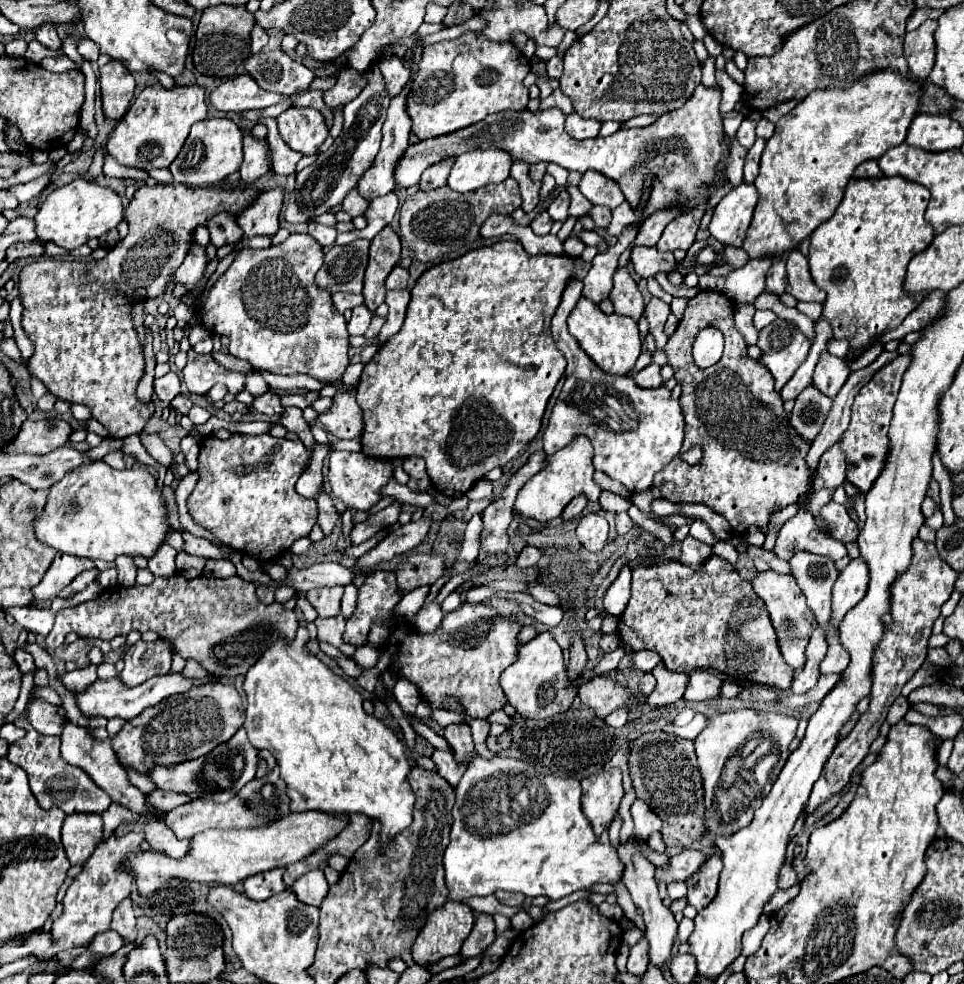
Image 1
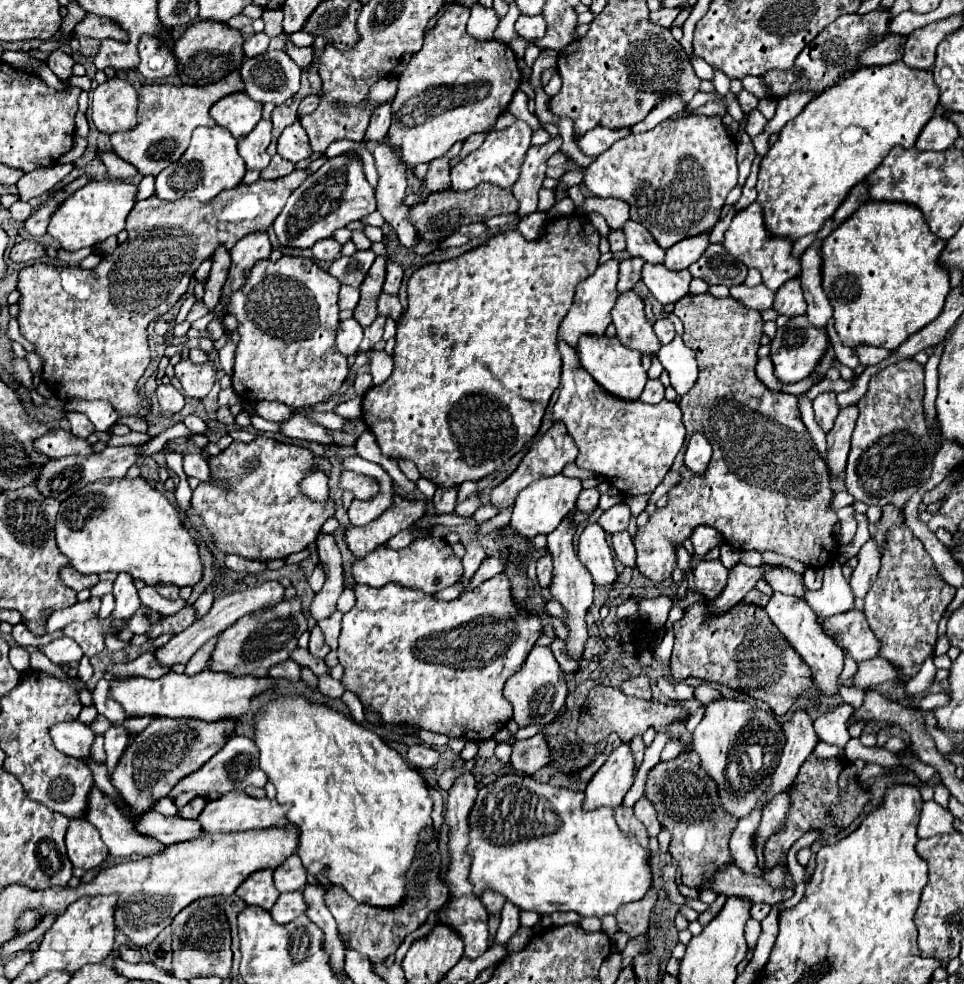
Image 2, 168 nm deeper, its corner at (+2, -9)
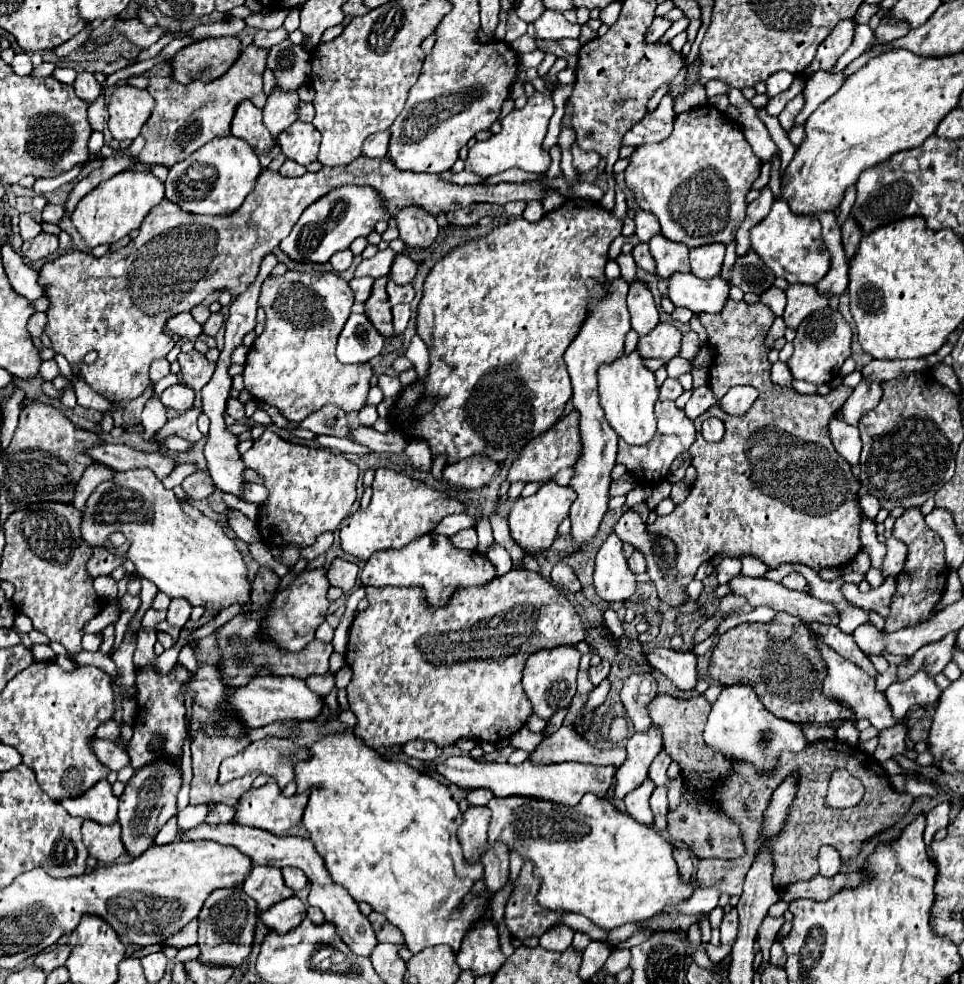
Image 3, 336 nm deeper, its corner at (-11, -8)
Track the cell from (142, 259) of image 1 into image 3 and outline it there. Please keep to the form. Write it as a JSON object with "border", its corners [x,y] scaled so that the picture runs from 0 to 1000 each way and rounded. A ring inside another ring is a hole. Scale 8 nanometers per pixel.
{"border":[[[370,160],[366,166],[358,170],[335,170],[329,176],[316,176],[312,180],[291,180],[289,176],[283,176],[279,172],[271,174],[265,186],[265,192],[256,198],[254,206],[248,214],[244,214],[238,221],[217,221],[217,218],[200,218],[188,214],[182,206],[169,202],[155,218],[150,221],[150,227],[144,231],[144,239],[134,245],[132,251],[123,255],[113,255],[107,261],[99,261],[94,257],[86,255],[72,255],[55,265],[49,265],[40,277],[40,286],[47,292],[47,300],[51,302],[51,316],[49,316],[49,332],[47,338],[51,340],[55,355],[63,359],[72,369],[84,369],[86,363],[92,357],[101,357],[101,367],[90,371],[84,369],[84,381],[88,389],[115,410],[132,410],[140,403],[144,403],[155,391],[155,373],[159,365],[171,363],[179,353],[179,345],[171,338],[171,328],[179,320],[188,316],[198,316],[202,310],[206,310],[215,300],[221,296],[235,294],[240,300],[250,300],[262,284],[267,282],[269,267],[275,259],[283,257],[283,253],[294,245],[308,223],[312,221],[312,214],[333,202],[333,198],[339,198],[341,194],[356,190],[356,188],[383,188],[401,206],[404,218],[412,218],[418,210],[430,208],[445,218],[453,221],[455,216],[474,214],[478,210],[484,210],[489,206],[516,206],[524,208],[528,204],[563,204],[565,192],[574,192],[586,202],[592,200],[590,186],[584,178],[570,182],[563,178],[561,184],[553,186],[518,186],[518,188],[472,188],[466,184],[460,184],[455,178],[447,176],[428,176],[428,174],[414,174],[408,170],[406,162],[383,162],[383,160]],[[188,290],[196,290],[196,296],[188,296]]]}

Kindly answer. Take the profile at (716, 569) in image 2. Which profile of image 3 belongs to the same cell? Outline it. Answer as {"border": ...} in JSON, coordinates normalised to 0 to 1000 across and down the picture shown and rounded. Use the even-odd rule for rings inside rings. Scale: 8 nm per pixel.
{"border":[[[762,586],[756,590],[762,599],[762,605],[771,605],[779,617],[798,615],[804,621],[814,621],[831,627],[835,633],[870,633],[870,619],[866,613],[858,613],[841,607],[835,601],[821,601],[810,592],[798,588],[779,588],[779,586]]]}

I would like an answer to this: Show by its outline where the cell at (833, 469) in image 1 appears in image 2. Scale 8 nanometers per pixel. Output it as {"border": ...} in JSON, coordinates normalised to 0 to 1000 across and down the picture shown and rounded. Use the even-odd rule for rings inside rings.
{"border":[[[888,413],[873,415],[865,429],[863,439],[859,439],[859,443],[857,443],[859,457],[855,461],[855,467],[857,467],[863,484],[871,484],[878,476],[878,467],[880,467],[880,459],[882,459],[882,443],[884,443],[888,425],[890,425]]]}

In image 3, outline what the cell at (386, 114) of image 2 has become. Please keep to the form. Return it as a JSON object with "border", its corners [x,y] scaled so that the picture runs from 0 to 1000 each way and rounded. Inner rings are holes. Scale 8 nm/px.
{"border":[[[404,133],[387,135],[383,141],[379,141],[374,153],[379,160],[399,160],[401,158],[401,145],[404,145]]]}

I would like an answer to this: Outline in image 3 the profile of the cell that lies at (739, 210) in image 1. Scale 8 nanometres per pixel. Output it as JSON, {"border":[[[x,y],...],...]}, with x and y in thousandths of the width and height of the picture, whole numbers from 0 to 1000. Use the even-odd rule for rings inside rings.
{"border":[[[804,204],[800,216],[779,235],[781,255],[794,263],[806,282],[823,288],[845,290],[860,275],[860,255],[856,255],[852,243],[852,227],[843,218],[827,218],[818,212],[816,204]]]}

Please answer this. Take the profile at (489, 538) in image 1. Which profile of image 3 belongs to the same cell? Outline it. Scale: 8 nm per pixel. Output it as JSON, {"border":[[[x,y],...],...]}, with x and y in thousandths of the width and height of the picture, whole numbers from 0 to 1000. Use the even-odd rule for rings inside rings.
{"border":[[[594,416],[590,422],[586,422],[582,428],[578,428],[570,438],[561,440],[559,444],[551,446],[538,460],[536,466],[532,466],[532,473],[528,477],[526,487],[530,491],[534,489],[572,489],[572,485],[584,477],[584,475],[594,475],[599,464],[601,464],[601,456],[603,456],[603,448],[601,448],[601,422]]]}

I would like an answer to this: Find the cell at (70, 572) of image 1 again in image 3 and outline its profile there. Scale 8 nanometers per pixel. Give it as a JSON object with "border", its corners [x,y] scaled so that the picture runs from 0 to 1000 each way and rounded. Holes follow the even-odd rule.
{"border":[[[105,558],[105,560],[96,560],[92,572],[90,572],[90,580],[94,586],[103,586],[103,584],[115,584],[115,580],[123,574],[130,572],[130,564],[119,564],[113,558]]]}

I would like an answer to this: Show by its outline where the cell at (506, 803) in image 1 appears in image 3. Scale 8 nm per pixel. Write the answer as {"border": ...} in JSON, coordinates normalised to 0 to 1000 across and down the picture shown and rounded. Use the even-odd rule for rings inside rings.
{"border":[[[607,808],[599,820],[580,820],[570,814],[557,814],[547,810],[511,810],[505,820],[511,824],[507,836],[507,857],[522,855],[534,859],[543,873],[555,877],[555,889],[561,893],[557,916],[567,924],[586,924],[603,928],[613,934],[619,942],[634,946],[648,938],[669,936],[677,930],[692,928],[696,922],[715,914],[721,905],[717,895],[709,895],[698,873],[698,859],[688,853],[677,840],[661,836],[650,826],[644,826],[632,812]]]}

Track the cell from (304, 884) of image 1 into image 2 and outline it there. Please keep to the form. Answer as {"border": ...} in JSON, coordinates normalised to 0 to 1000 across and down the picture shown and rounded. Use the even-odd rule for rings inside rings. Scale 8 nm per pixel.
{"border":[[[299,907],[299,909],[290,909],[290,913],[286,915],[284,923],[280,925],[282,933],[288,937],[288,939],[297,939],[297,937],[303,937],[307,935],[309,931],[317,929],[320,927],[320,917],[315,915],[315,909],[313,907]]]}

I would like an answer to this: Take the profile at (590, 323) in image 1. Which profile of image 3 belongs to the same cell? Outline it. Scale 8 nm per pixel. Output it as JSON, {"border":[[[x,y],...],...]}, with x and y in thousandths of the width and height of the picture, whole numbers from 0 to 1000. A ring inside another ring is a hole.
{"border":[[[657,357],[655,361],[646,361],[638,369],[621,375],[621,401],[628,426],[646,448],[650,448],[652,452],[665,452],[679,442],[682,426],[677,420],[677,412],[684,403],[684,397],[679,393],[679,381],[669,375],[667,363],[661,357]]]}

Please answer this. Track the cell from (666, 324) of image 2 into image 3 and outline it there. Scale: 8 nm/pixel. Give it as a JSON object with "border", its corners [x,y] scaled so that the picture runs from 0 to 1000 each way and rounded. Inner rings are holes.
{"border":[[[719,336],[711,338],[711,340],[709,340],[709,347],[706,347],[706,363],[715,365],[715,367],[719,367],[719,365],[723,363],[725,355],[727,355],[725,342],[723,342]]]}

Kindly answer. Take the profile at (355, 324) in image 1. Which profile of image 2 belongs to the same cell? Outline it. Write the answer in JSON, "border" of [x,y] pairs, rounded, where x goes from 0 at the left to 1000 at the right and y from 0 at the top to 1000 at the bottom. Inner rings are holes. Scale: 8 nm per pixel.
{"border":[[[355,325],[353,333],[351,333],[351,341],[349,341],[349,352],[357,362],[365,362],[371,358],[371,352],[376,348],[376,337],[378,333],[367,325]]]}

